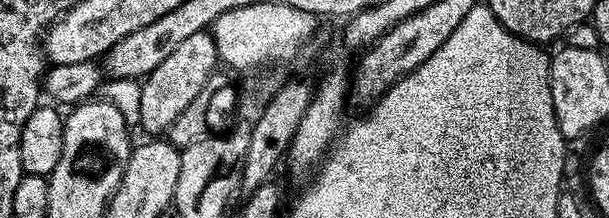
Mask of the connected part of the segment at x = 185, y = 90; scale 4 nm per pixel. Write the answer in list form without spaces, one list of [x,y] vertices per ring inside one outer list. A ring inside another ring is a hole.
[[[199,31],[186,37],[186,41],[182,41],[182,45],[178,45],[178,49],[174,49],[174,53],[170,53],[170,57],[166,57],[166,61],[162,61],[162,65],[158,65],[158,69],[150,72],[140,83],[142,103],[139,126],[148,130],[149,136],[163,136],[168,127],[178,121],[178,113],[182,113],[182,109],[186,109],[186,105],[190,105],[190,101],[194,101],[194,97],[209,86],[208,78],[216,65],[215,41],[208,31]]]

